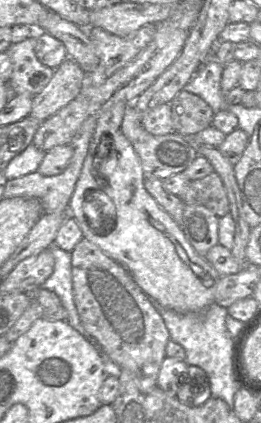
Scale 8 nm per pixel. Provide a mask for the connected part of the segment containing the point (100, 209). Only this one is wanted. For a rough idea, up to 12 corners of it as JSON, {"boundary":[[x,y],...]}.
{"boundary":[[121,129],[87,153],[67,215],[161,306],[221,277],[144,187]]}

